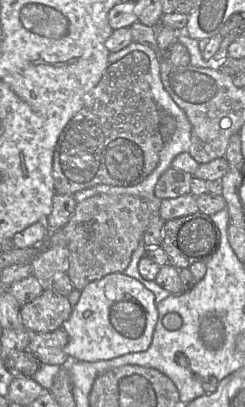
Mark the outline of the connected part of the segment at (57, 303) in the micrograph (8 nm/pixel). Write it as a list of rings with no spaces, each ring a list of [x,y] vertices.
[[[45,289],[36,299],[21,307],[20,318],[25,329],[32,334],[49,333],[62,328],[72,309],[67,297]]]

